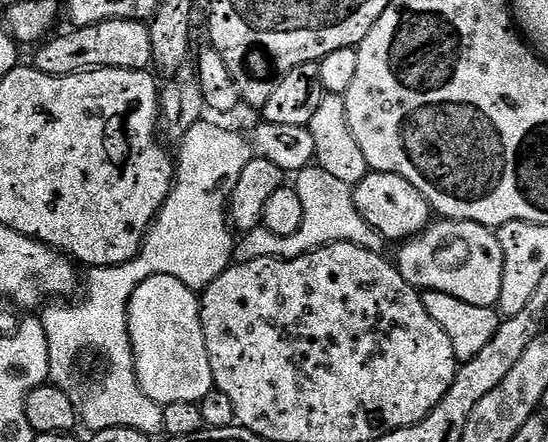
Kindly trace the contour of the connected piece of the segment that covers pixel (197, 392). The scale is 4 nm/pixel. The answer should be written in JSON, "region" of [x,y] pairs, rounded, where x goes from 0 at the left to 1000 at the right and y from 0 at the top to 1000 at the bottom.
{"region":[[[281,620],[250,647],[232,699],[232,758],[243,787],[252,867],[265,896],[283,912],[297,921],[310,912],[365,912],[391,880],[387,824],[374,785],[369,686],[361,663],[323,627]]]}

